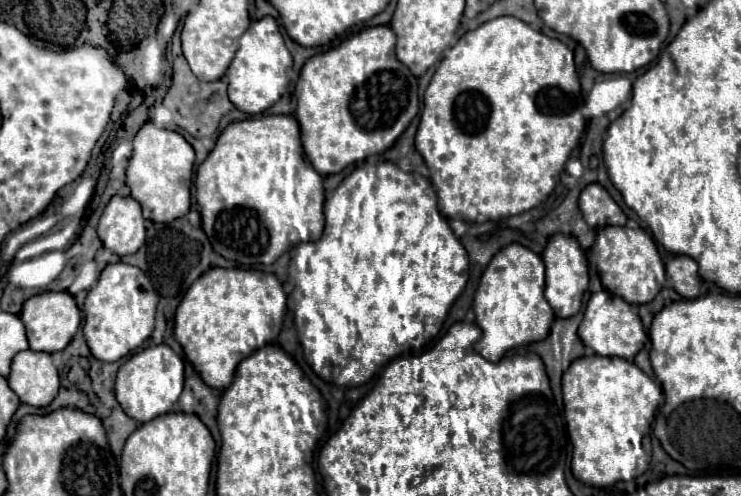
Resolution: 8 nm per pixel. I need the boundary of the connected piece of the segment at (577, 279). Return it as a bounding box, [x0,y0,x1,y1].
[543,234,589,318]

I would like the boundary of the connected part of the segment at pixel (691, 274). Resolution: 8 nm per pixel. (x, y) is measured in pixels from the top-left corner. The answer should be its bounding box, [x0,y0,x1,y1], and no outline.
[667,256,701,298]

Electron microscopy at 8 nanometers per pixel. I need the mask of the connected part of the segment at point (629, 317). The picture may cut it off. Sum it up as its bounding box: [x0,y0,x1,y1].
[579,290,647,360]

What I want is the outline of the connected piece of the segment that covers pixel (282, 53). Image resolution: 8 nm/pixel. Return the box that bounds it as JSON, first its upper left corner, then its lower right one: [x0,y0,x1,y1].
[227,16,293,114]

